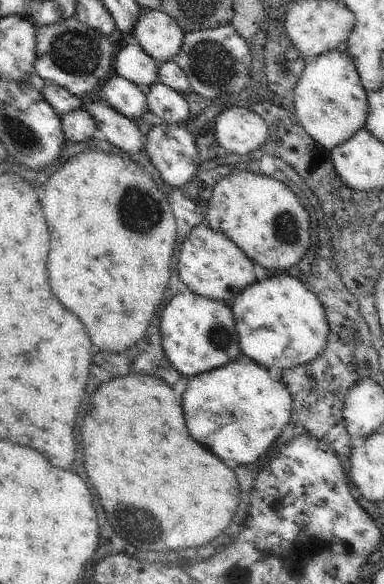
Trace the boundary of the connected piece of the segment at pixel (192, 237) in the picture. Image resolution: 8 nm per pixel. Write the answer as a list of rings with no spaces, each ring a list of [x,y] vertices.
[[[202,223],[187,235],[187,240],[174,260],[173,267],[187,290],[207,299],[231,304],[245,287],[257,281],[254,263],[255,261],[247,258],[247,255],[223,233],[211,230]]]

